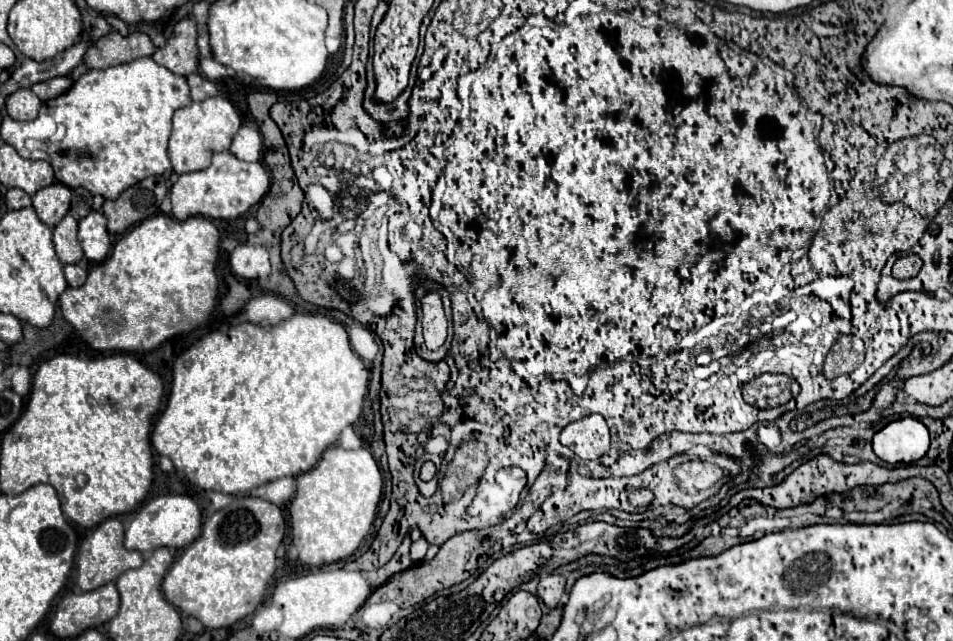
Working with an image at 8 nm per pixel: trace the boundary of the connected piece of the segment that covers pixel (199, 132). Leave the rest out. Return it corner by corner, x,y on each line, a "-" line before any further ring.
218,93
203,102
179,108
173,116
173,132
169,138
169,160
176,174
197,172
207,168
211,156
229,150
229,144
242,125
242,117
233,103

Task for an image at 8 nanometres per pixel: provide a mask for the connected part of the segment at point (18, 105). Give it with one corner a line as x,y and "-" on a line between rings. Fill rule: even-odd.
21,88
7,98
5,108
13,120
33,120
39,114
41,100
29,88

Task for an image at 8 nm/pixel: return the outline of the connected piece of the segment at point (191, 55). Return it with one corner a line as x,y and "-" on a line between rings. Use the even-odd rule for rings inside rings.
183,18
175,24
171,38
163,48
157,48
151,56
157,64
165,66
173,74
191,76
199,72
199,48
197,48
197,28
193,18

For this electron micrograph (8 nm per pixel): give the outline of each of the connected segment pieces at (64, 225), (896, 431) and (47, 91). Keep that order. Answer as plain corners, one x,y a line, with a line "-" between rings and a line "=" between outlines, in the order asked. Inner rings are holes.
67,214
55,228
53,228
53,242
61,264
77,264
83,258
83,250
77,240
77,220
=
915,418
889,422
873,438
873,452
887,464
911,464
921,460
929,448
929,432
=
61,76
61,78
51,78
39,84
33,84
31,90
41,98
41,100
51,100
57,98
61,94
65,94
69,88
73,86
73,80
69,76

